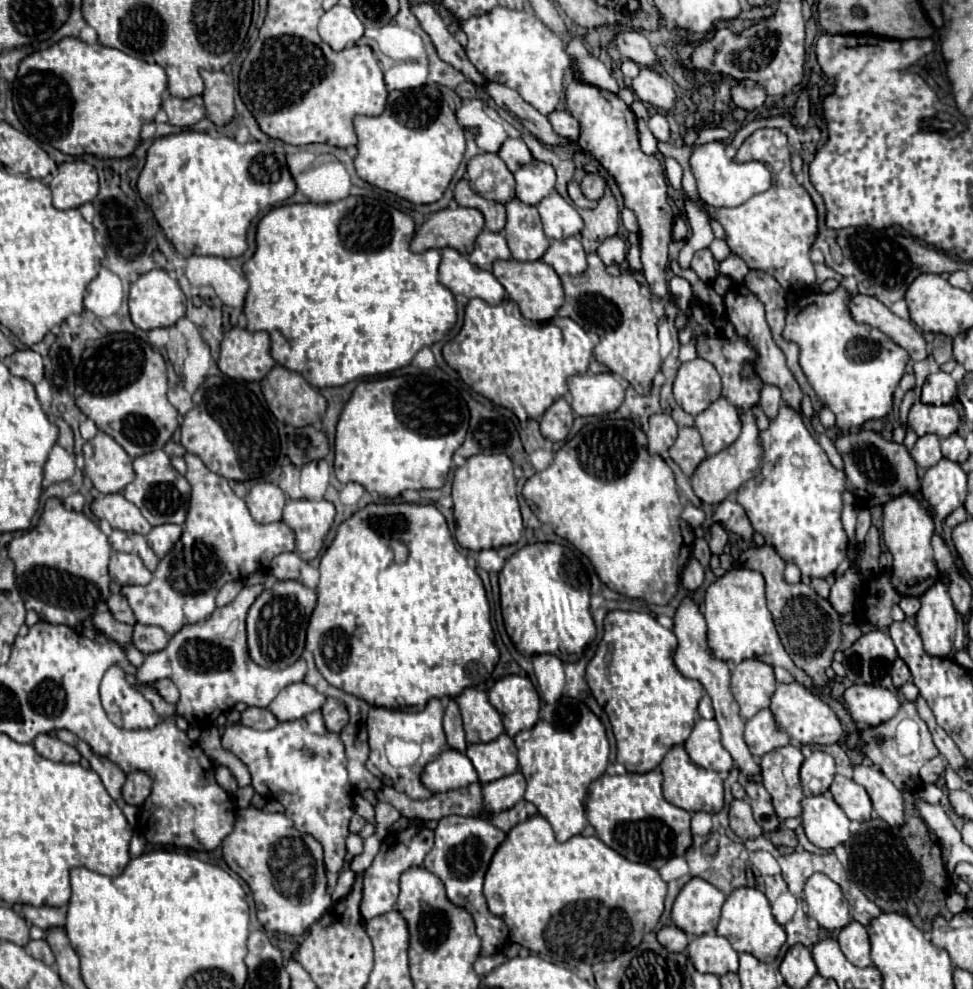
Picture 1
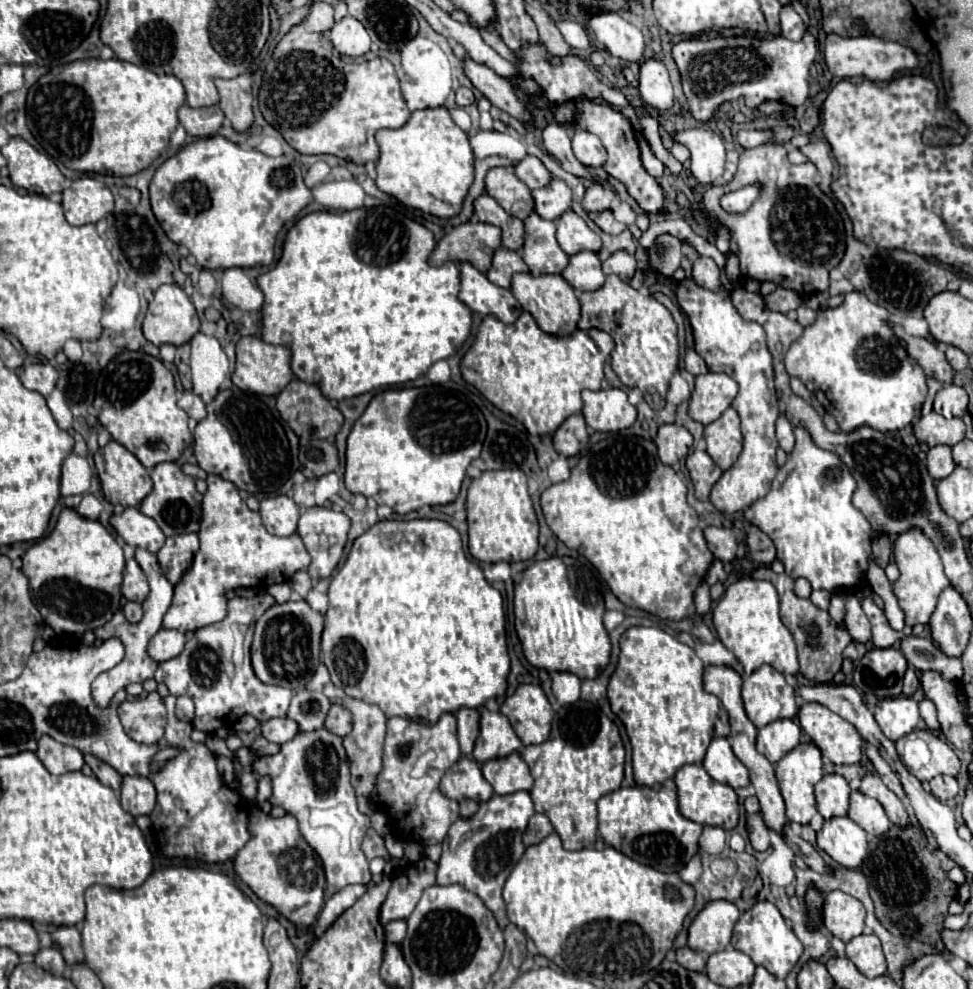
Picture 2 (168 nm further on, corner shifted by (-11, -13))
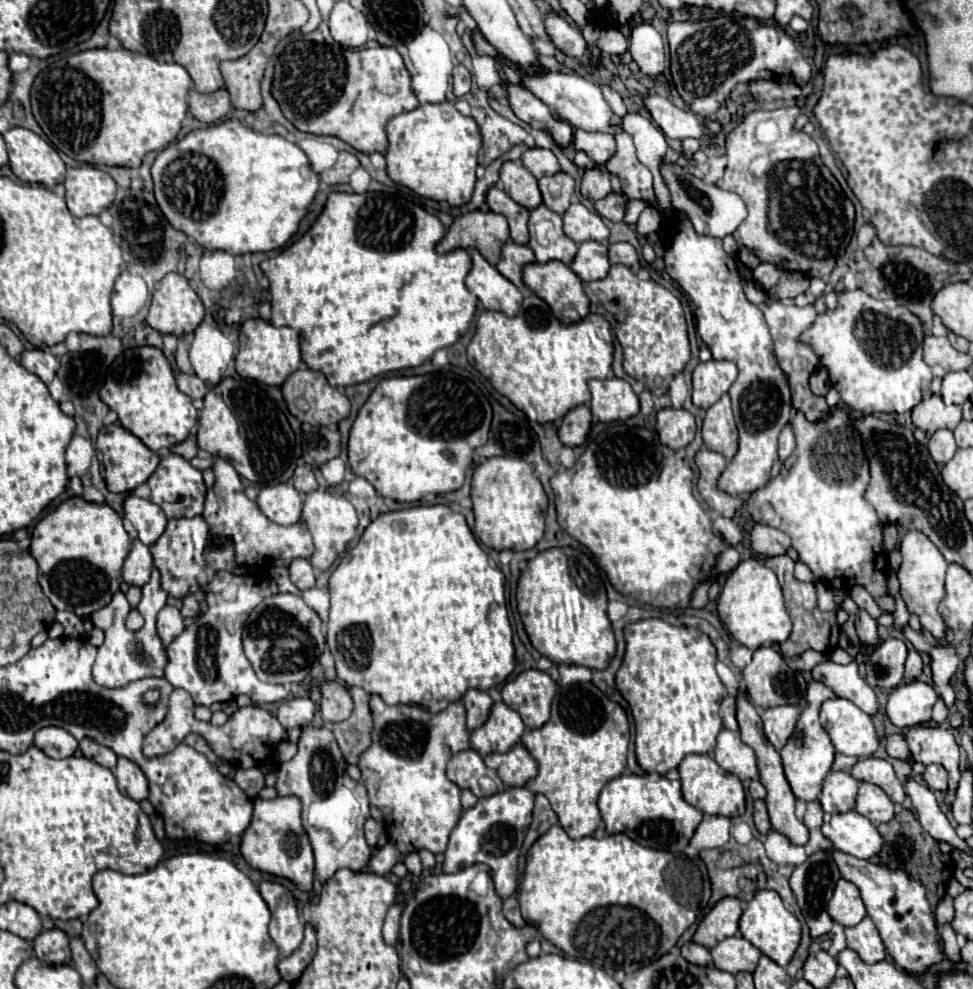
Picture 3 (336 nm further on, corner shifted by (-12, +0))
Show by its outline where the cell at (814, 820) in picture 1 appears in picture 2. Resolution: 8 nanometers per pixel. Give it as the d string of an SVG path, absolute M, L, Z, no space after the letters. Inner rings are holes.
M832 817L818 831L818 847L838 865L856 869L868 853L866 831L848 817Z

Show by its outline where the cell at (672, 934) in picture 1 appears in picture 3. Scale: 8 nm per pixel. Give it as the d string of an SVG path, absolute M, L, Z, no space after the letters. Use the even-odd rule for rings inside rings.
M689 942L689 944L683 944L681 946L681 956L691 962L691 964L697 964L697 966L709 966L711 964L711 954L707 948L695 944L695 942Z

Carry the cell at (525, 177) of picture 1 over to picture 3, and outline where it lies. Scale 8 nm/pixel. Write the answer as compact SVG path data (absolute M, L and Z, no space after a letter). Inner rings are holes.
M557 172L553 176L539 178L539 190L543 196L543 204L553 212L563 214L571 204L575 180L565 172Z

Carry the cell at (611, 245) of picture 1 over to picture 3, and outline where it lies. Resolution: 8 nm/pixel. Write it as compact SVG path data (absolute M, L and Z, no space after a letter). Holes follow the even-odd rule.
M627 242L609 244L609 262L611 264L623 264L623 266L631 268L633 272L639 272L639 268L641 268L635 248L631 244L627 244Z

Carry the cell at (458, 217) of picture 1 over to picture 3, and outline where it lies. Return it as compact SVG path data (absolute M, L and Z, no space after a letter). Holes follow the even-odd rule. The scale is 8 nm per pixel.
M475 210L459 216L435 250L443 254L455 248L475 248L485 256L489 264L495 266L499 262L501 246L507 240L509 228L505 216L495 214L491 210Z

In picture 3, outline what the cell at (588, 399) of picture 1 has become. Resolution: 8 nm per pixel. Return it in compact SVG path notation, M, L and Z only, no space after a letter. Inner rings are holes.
M605 378L589 380L591 390L591 412L601 422L613 422L631 418L639 412L639 398L631 390L627 380Z

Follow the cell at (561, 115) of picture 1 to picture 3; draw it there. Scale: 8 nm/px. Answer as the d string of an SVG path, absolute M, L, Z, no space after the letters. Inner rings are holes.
M577 128L573 132L573 146L575 150L585 152L591 160L603 166L615 152L615 138L613 134L607 134L607 132L587 132Z

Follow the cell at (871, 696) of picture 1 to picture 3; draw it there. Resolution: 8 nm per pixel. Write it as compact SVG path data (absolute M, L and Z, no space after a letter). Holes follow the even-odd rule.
M915 680L897 686L889 694L885 712L895 726L911 728L931 720L931 708L935 700L937 700L937 692L933 690L933 686Z

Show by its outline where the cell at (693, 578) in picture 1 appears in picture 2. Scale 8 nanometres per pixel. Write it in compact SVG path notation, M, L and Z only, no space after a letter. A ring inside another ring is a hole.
M702 583L696 593L694 593L694 605L696 605L696 613L704 615L710 611L710 587L706 583Z

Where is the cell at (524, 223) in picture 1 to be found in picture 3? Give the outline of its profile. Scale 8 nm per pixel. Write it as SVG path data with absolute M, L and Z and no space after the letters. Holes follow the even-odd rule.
M537 206L535 210L531 210L531 218L529 218L529 232L531 232L531 240L529 240L529 248L535 252L537 262L549 262L549 260L559 260L563 264L571 264L575 254L577 254L577 244L565 236L563 226L561 226L561 216L553 210L549 210L547 206ZM547 220L551 226L545 232L547 244L541 244L535 236L535 224Z

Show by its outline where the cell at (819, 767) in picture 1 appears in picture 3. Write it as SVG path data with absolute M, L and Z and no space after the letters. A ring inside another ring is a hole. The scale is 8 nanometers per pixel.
M831 770L829 776L825 776L823 780L819 802L823 806L823 812L837 814L851 810L855 806L855 796L857 796L857 780L849 772Z

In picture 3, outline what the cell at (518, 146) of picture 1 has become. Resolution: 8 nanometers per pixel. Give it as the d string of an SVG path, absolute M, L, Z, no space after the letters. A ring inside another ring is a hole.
M529 148L529 150L525 150L523 156L521 156L521 162L535 178L551 176L551 174L559 172L559 164L557 164L555 154L551 150L545 150L545 148Z

